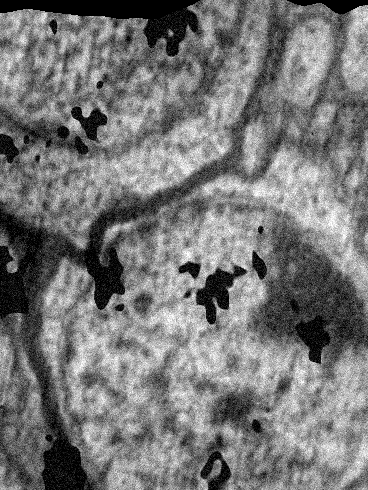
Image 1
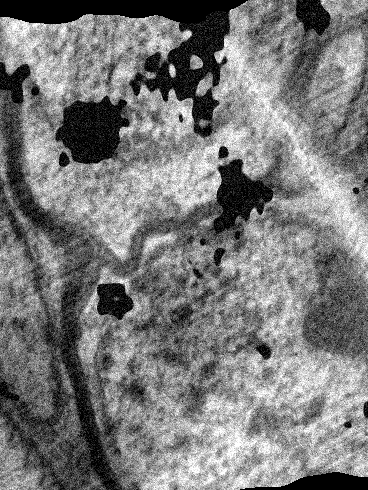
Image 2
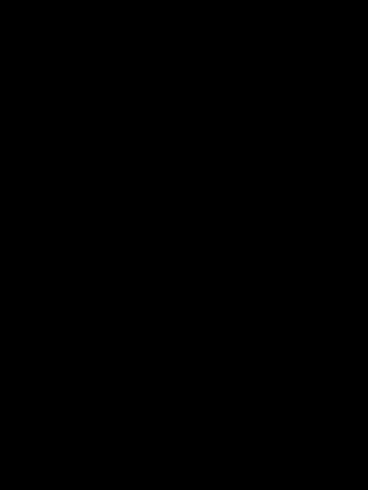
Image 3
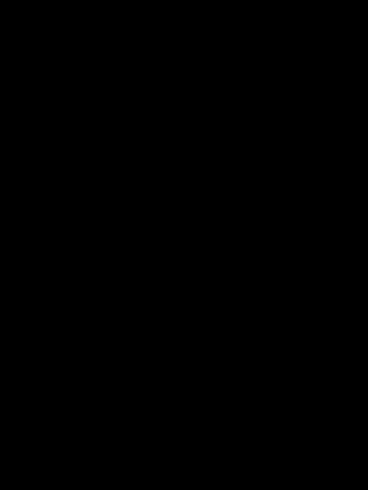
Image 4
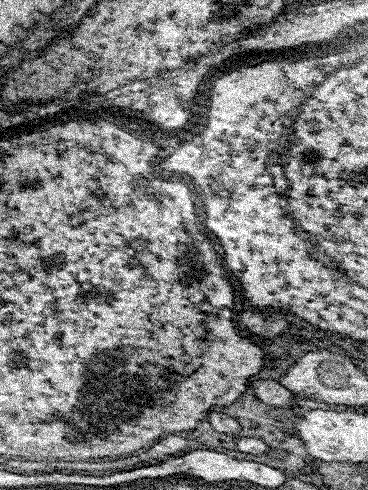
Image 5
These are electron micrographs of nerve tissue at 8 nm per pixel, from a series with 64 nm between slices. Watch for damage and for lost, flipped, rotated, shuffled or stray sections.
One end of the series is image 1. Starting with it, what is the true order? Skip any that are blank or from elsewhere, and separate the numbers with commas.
1, 2, 5

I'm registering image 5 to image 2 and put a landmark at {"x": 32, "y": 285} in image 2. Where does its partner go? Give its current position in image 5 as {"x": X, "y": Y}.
{"x": 137, "y": 75}

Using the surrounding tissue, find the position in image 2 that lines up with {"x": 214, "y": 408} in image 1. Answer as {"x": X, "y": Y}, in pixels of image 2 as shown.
{"x": 250, "y": 421}

